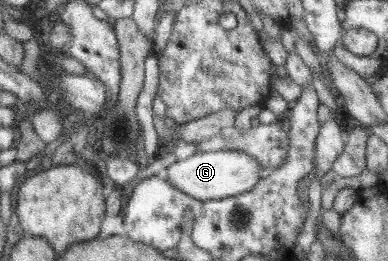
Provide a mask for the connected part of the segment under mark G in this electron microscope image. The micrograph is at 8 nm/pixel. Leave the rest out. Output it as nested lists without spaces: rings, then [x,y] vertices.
[[[218,150],[211,152],[195,151],[187,158],[177,159],[176,162],[160,163],[161,167],[167,170],[167,180],[174,187],[177,187],[179,191],[182,191],[186,195],[191,196],[193,199],[199,199],[202,201],[218,200],[226,197],[231,197],[240,194],[242,191],[247,191],[250,187],[255,185],[255,182],[259,179],[261,174],[264,174],[267,170],[262,169],[260,165],[250,155],[245,155],[239,151]]]

